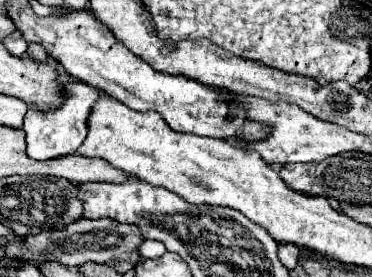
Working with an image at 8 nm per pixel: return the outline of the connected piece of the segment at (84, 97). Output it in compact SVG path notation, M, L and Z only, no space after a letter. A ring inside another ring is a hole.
M58 66L58 84L64 92L64 102L58 108L52 108L48 112L40 112L38 106L28 106L28 112L24 116L24 132L26 132L26 144L28 144L28 156L34 160L50 160L50 158L60 158L66 154L74 154L80 144L84 142L88 134L88 114L94 106L94 102L104 94L96 90L94 86L88 86L62 70Z

